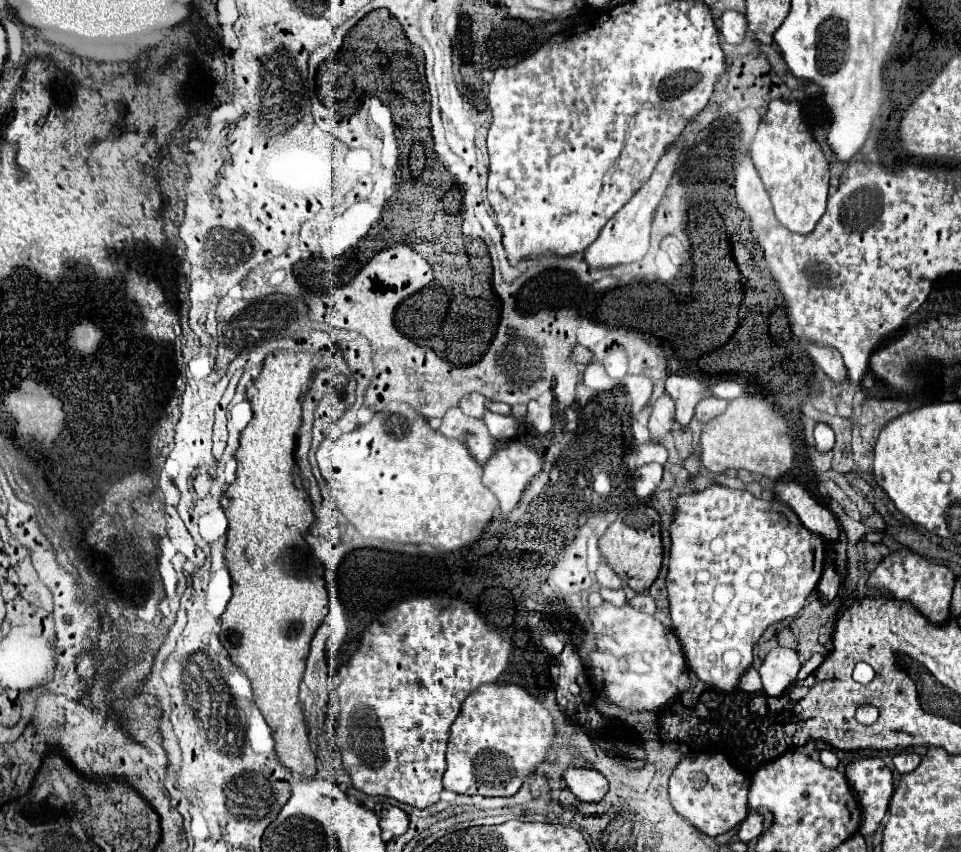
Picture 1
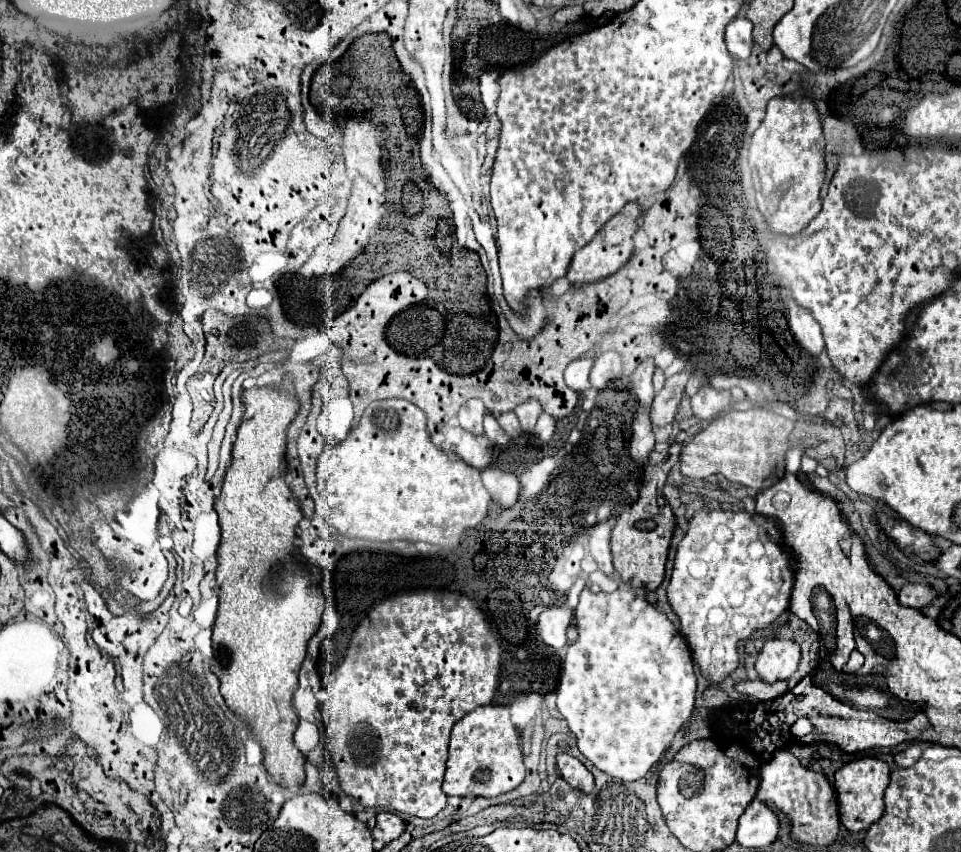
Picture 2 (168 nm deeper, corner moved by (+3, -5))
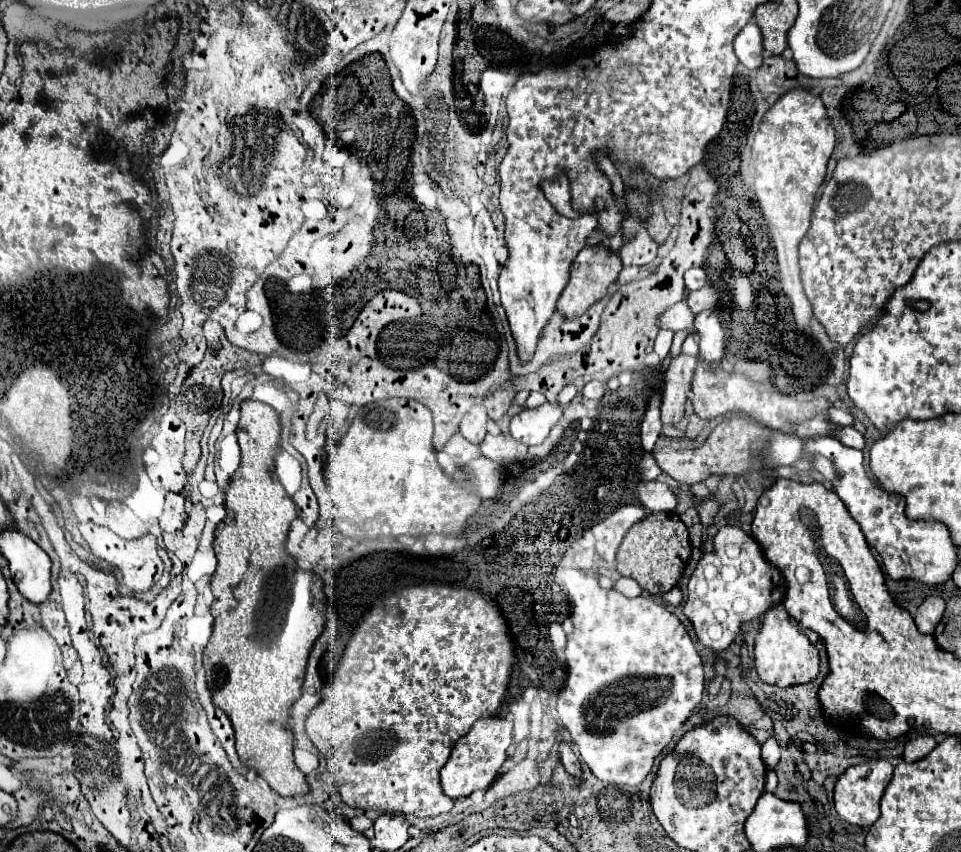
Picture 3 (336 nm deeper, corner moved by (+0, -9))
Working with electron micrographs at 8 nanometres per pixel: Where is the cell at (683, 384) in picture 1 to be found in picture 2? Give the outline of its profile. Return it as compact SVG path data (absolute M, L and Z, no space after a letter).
M673 443L667 451L667 457L659 465L647 465L645 469L645 479L643 479L643 489L639 501L629 507L625 513L617 517L617 523L611 533L611 553L613 553L613 565L615 571L619 573L621 581L631 585L633 589L645 589L645 591L655 591L665 573L665 561L667 561L667 549L671 543L671 535L675 529L675 519L669 503L665 501L661 489L665 485L669 469L679 461L681 457L683 443Z

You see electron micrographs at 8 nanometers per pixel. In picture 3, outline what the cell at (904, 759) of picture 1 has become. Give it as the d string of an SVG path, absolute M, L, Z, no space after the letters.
M920 735L920 737L914 737L906 743L906 749L904 749L904 761L906 763L912 763L912 761L918 761L922 757L926 757L932 747L936 747L936 739L932 735Z

